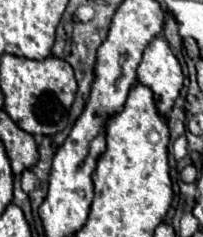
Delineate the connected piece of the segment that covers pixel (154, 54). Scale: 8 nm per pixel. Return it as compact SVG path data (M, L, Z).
M156 36L144 50L138 66L138 82L152 88L158 112L168 114L180 94L184 74L164 36Z

